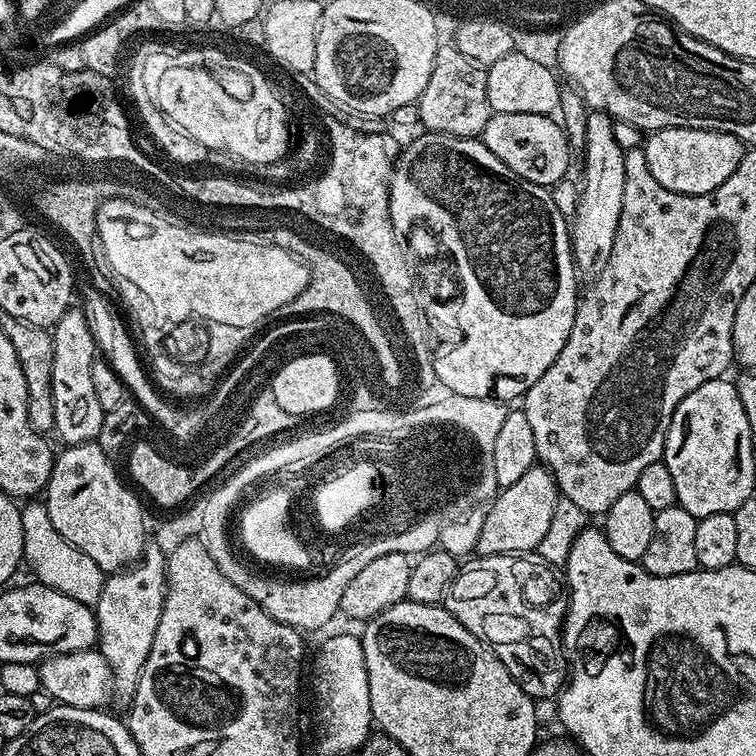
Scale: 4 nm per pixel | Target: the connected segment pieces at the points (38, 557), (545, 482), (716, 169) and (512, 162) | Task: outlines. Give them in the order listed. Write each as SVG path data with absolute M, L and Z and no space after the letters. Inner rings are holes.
M32 498L25 504L27 505L23 505L20 511L24 560L34 570L35 579L60 593L69 594L70 598L75 598L78 602L94 606L101 596L106 574L92 558L87 557L86 554L82 553L82 550L78 550L72 543L66 542L62 538L62 534L54 529L45 501Z
M537 466L526 470L521 480L514 482L514 486L503 489L487 505L485 522L482 523L482 532L475 551L481 556L515 556L521 552L536 552L554 516L557 499L556 480L547 468Z
M663 128L651 133L643 145L646 166L650 166L650 174L666 186L666 190L674 190L678 194L706 194L734 170L738 170L738 162L742 162L746 146L734 134L711 132L701 128Z
M502 114L489 116L482 139L499 160L506 162L514 174L535 184L551 186L569 175L570 155L561 125L552 116L542 114Z

